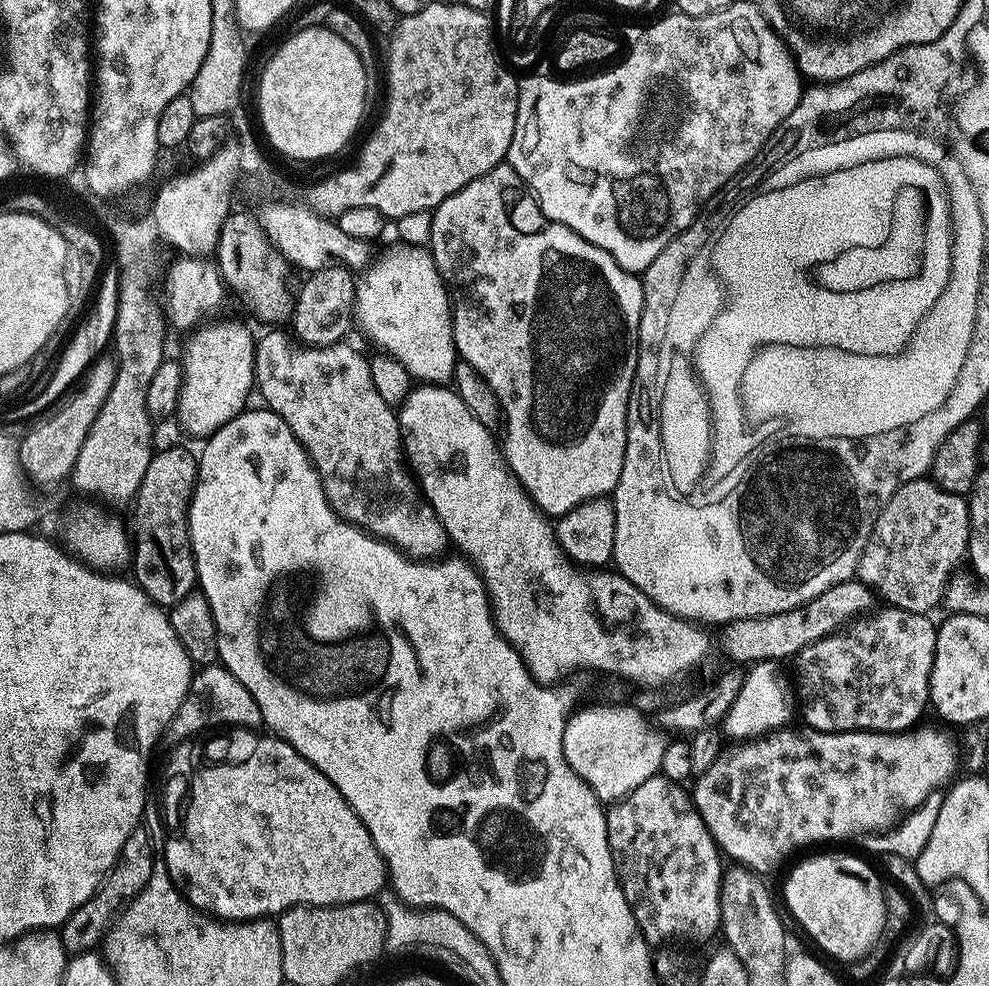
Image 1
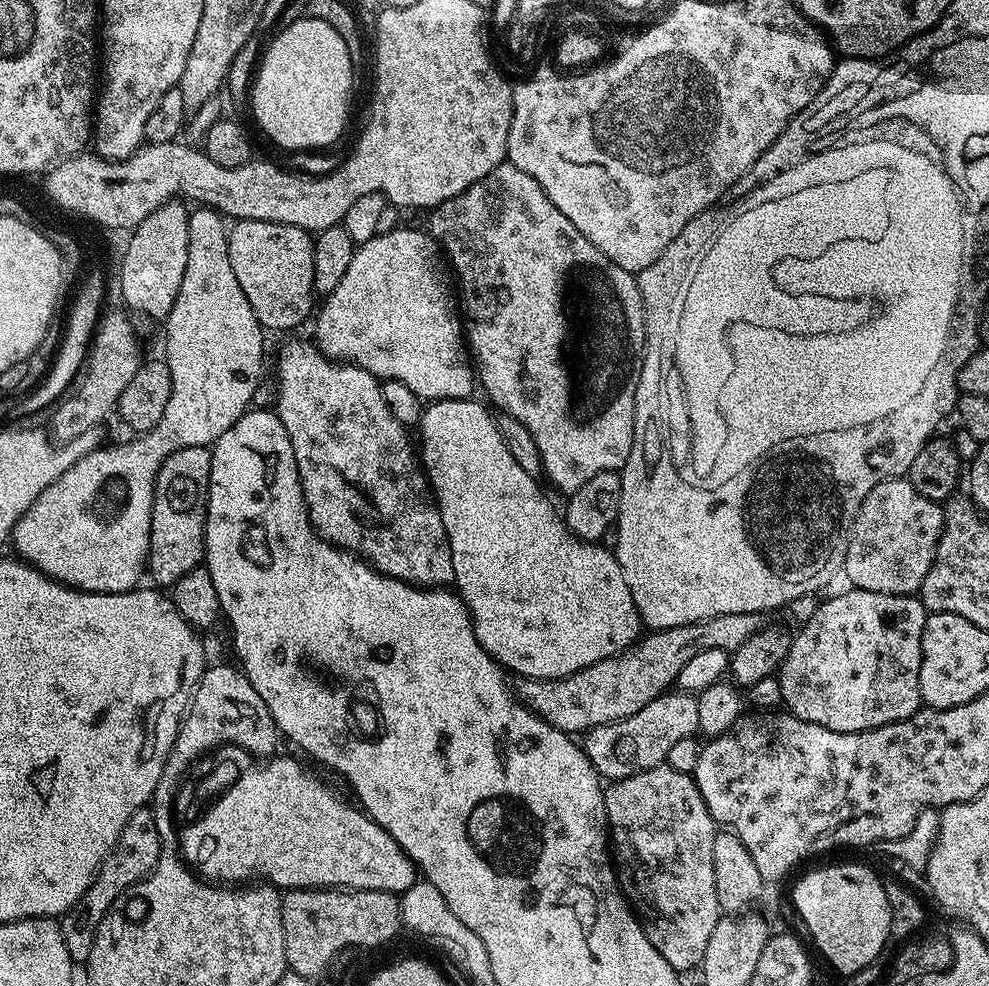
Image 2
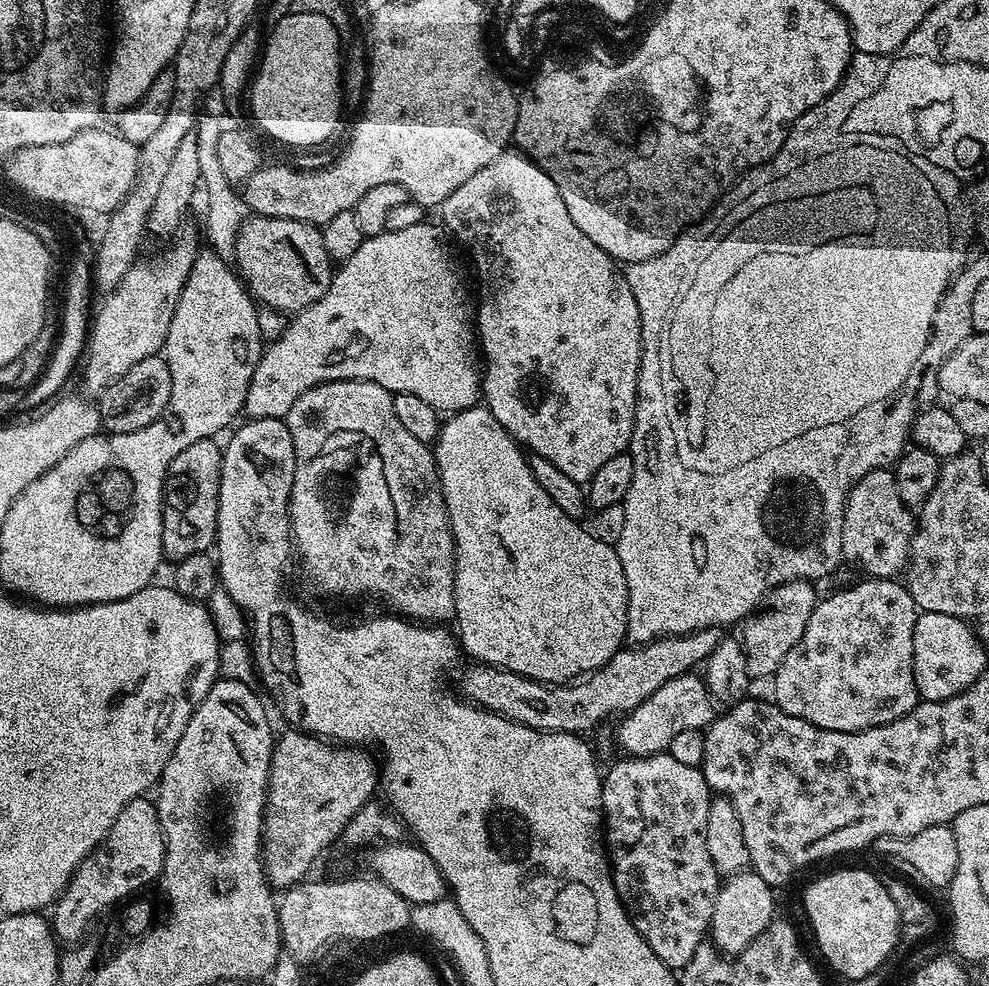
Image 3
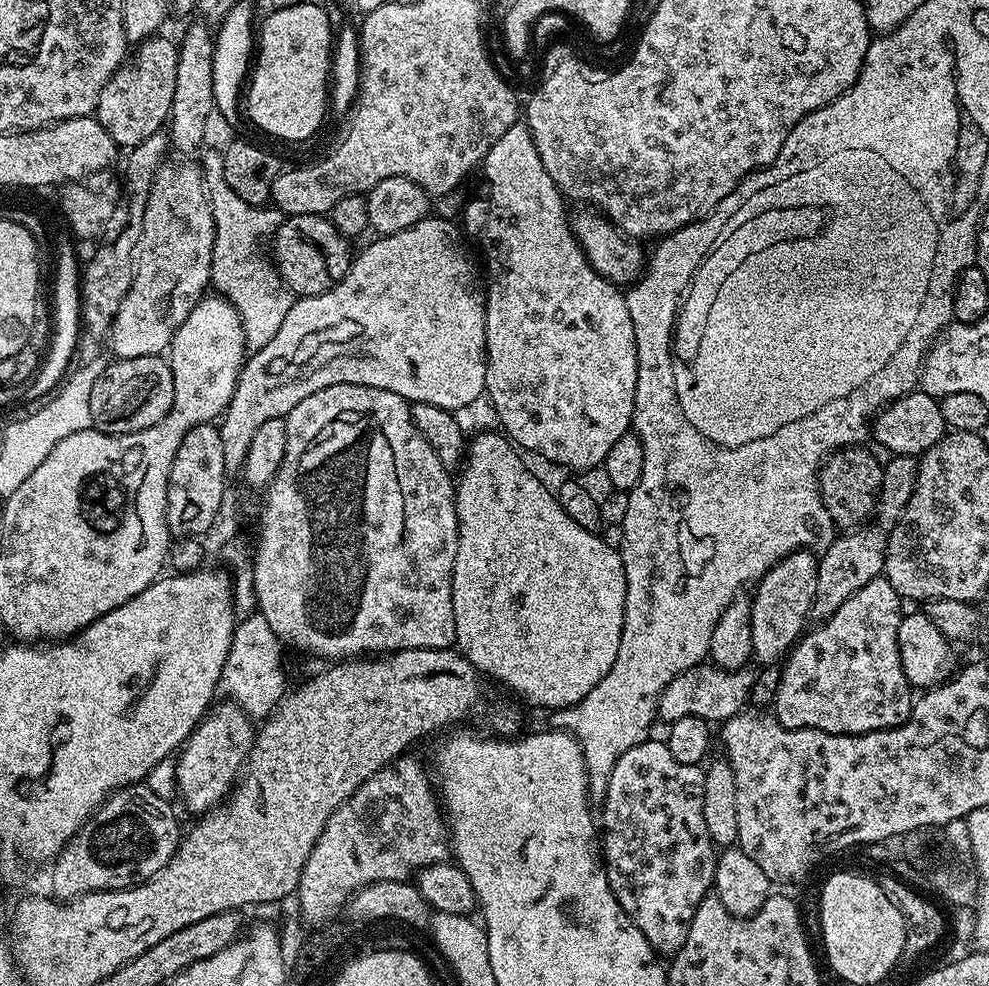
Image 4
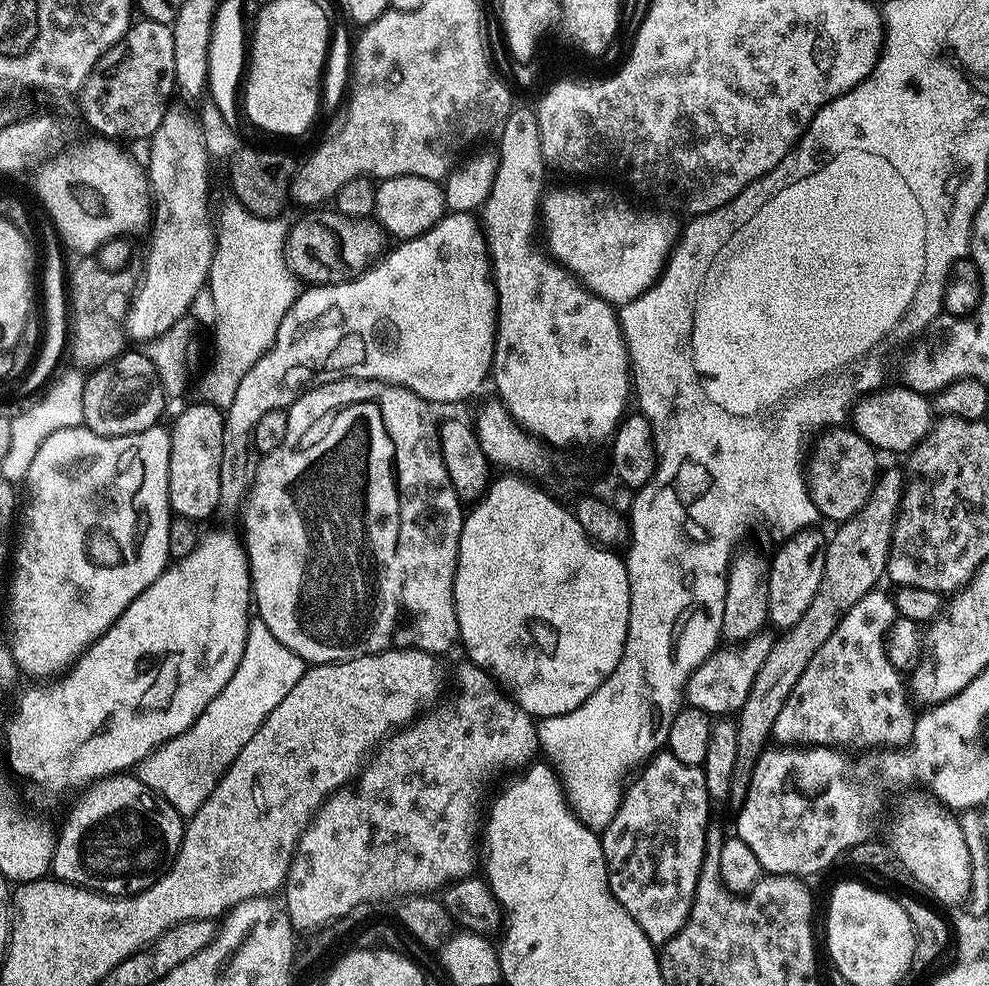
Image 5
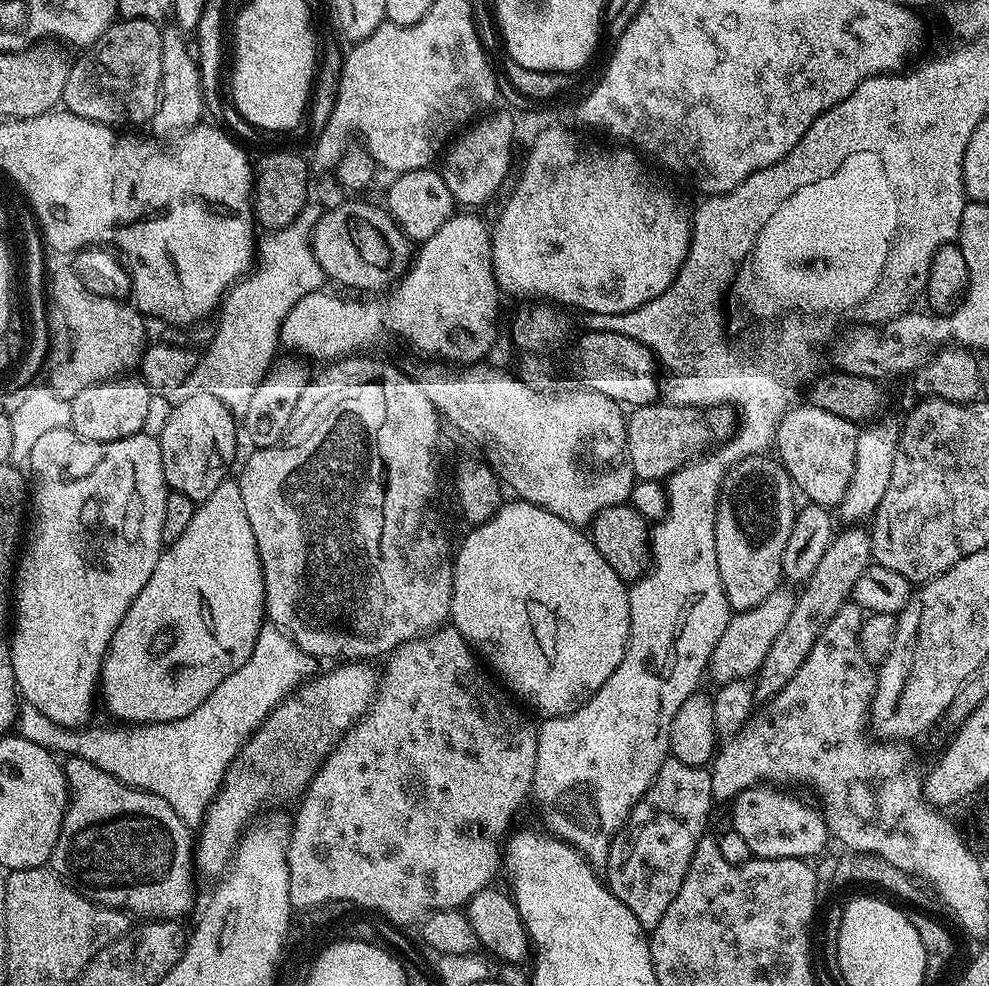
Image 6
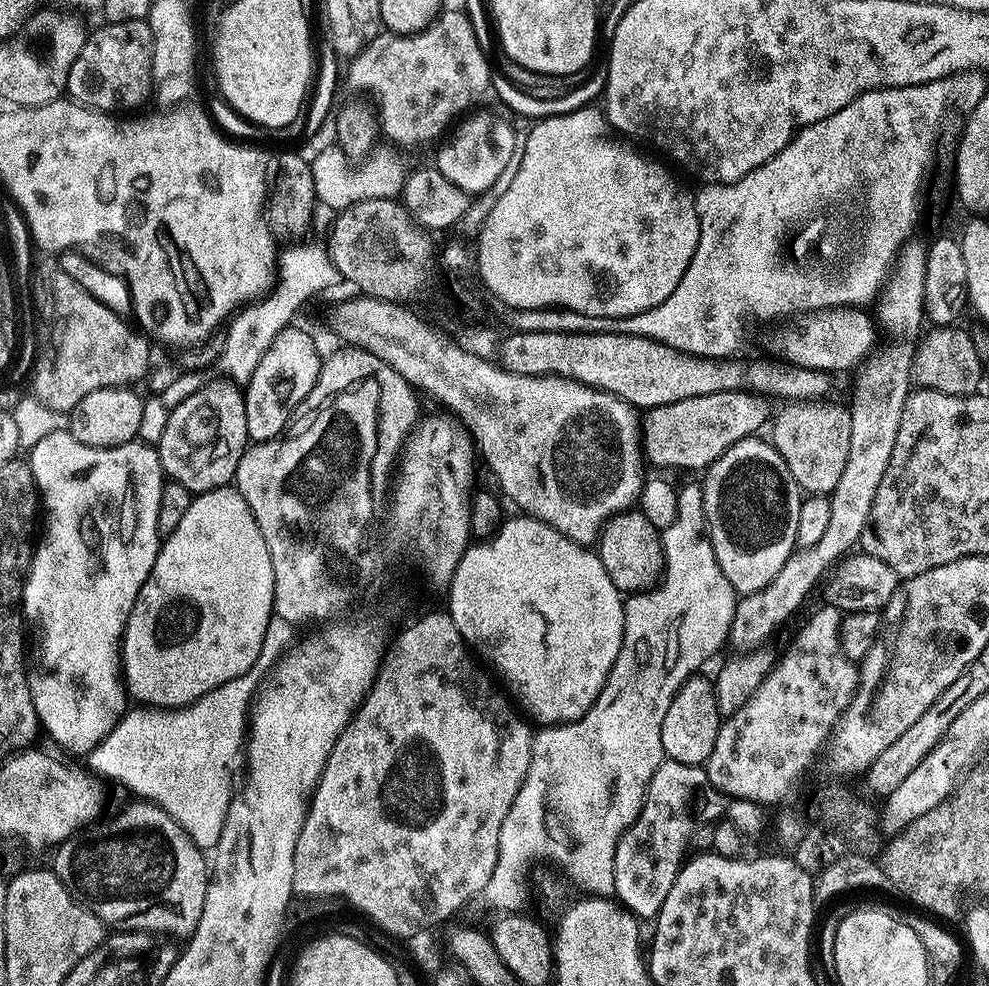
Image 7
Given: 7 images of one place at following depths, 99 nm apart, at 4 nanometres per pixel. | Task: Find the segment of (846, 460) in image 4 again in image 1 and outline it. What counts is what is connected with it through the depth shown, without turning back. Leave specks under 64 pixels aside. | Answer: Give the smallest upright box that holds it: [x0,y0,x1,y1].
[855,478,968,613]

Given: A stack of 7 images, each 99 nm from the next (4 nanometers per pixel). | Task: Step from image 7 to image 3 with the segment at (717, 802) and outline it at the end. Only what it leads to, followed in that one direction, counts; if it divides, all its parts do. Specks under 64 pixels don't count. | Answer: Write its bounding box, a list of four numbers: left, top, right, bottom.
[600,750,722,970]

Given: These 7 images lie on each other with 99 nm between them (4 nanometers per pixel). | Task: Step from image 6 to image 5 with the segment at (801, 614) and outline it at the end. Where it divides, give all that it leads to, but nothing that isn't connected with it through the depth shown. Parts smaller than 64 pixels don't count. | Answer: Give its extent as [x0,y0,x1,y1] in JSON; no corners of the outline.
[728,467,904,802]

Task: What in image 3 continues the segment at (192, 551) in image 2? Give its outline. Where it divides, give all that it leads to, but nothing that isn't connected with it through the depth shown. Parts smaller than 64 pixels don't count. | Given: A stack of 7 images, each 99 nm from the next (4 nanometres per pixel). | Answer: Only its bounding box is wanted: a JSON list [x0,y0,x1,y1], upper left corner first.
[162,439,224,561]

